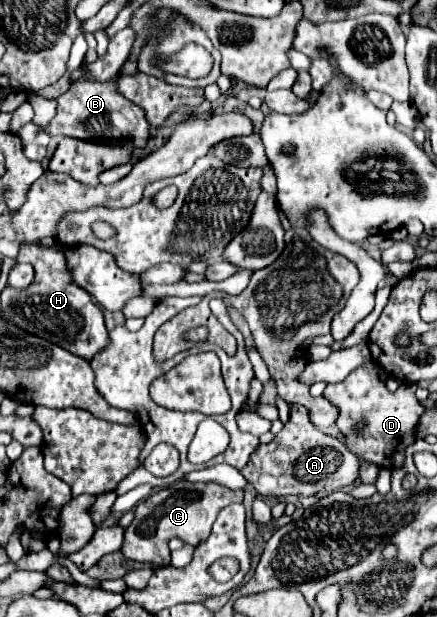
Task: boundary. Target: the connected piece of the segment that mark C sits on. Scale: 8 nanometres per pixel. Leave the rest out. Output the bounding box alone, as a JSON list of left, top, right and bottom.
[121,483,243,567]

